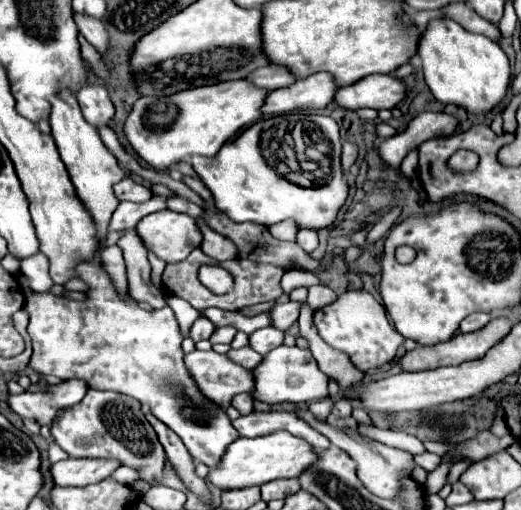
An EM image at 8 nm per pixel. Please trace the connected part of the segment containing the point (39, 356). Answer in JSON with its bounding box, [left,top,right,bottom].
[25,257,239,469]

